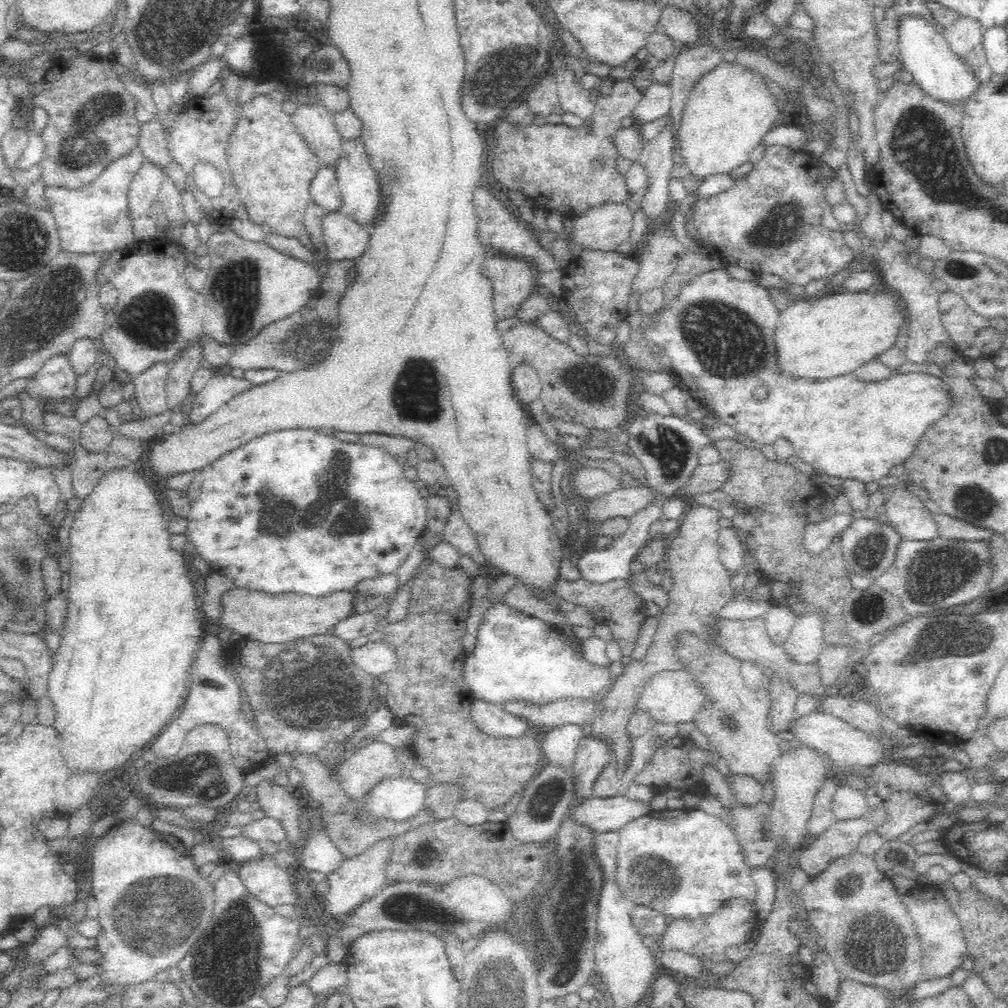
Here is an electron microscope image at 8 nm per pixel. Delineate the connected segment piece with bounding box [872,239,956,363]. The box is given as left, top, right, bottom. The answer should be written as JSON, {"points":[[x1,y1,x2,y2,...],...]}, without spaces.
{"points":[[892,239,888,241,881,249,877,249,877,253,872,260,875,262,877,269,884,272,886,278,886,288,891,292,898,292,904,300,904,308,906,308,906,346,905,354,907,361,911,363,924,363,934,348,938,345,955,347,955,342,950,337,950,333,942,323,942,316,939,310,940,295,937,293,934,284,926,280,924,273,918,271,904,259,900,250,902,243]]}

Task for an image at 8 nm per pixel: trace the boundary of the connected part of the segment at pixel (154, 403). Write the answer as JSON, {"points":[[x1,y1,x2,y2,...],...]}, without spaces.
{"points":[[156,364,133,381,134,396,140,406,140,415,136,419,150,418,167,409,167,380,170,375,171,365]]}

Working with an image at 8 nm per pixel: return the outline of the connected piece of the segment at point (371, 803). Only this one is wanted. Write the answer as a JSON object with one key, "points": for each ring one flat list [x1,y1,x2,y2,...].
{"points":[[386,780,368,798,366,810,386,820,408,820,422,810,426,790,414,780]]}

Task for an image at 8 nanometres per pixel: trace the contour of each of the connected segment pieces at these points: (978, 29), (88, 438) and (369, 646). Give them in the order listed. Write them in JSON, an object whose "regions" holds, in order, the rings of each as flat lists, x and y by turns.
{"regions":[[[959,16,950,26,945,27,942,35,950,50,962,58,973,48,983,44,985,31,977,18]],[[102,414,94,415,82,423,79,446,87,452,102,453,116,438,115,429]],[[375,637,363,646,351,649,351,662,373,679,388,672,394,664,394,651]]]}

